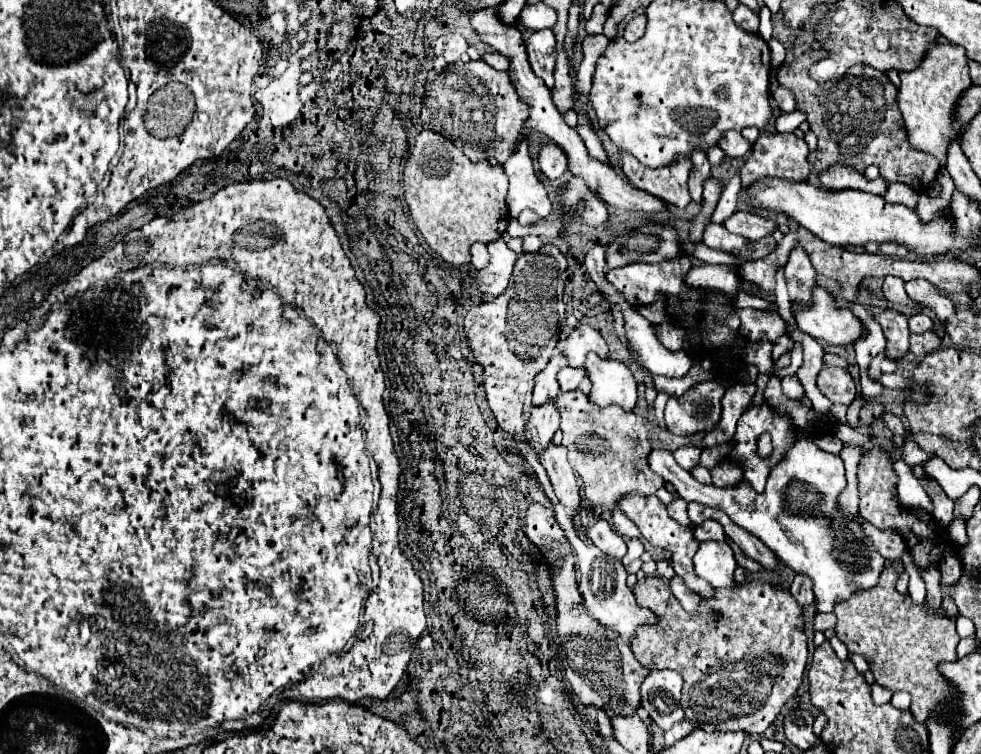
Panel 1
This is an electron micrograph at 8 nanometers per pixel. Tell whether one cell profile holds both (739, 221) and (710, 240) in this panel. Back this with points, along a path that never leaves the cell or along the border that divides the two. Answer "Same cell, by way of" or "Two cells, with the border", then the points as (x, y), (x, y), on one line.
Two cells, with the border (724, 223), (724, 226), (730, 232), (733, 232), (734, 234), (739, 234), (740, 236), (745, 236), (746, 238), (748, 238), (748, 240), (752, 241)

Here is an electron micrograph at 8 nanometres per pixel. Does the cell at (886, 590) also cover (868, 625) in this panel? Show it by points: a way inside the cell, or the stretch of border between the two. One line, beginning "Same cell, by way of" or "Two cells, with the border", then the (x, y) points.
Same cell, by way of (877, 608)

